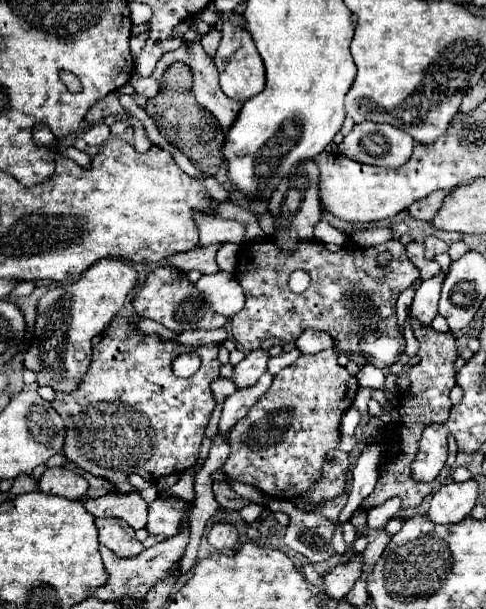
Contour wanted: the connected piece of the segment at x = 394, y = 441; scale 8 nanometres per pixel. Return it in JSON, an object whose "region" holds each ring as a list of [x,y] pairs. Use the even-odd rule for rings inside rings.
{"region":[[[409,319],[415,331],[417,341],[421,343],[419,347],[419,357],[421,363],[411,365],[409,367],[409,375],[411,375],[411,387],[401,395],[401,421],[399,425],[395,425],[389,433],[387,433],[387,453],[383,457],[383,463],[379,465],[379,481],[375,491],[363,501],[361,507],[375,507],[375,505],[383,505],[387,499],[391,497],[399,497],[403,501],[403,507],[419,507],[421,501],[439,485],[443,485],[449,477],[449,471],[455,463],[455,455],[457,455],[457,443],[455,439],[449,435],[447,443],[449,443],[449,457],[445,467],[441,469],[439,477],[431,483],[419,483],[409,475],[409,467],[417,455],[417,445],[421,439],[421,431],[431,425],[431,423],[445,423],[449,419],[449,411],[451,411],[451,399],[449,393],[455,387],[455,359],[457,359],[457,345],[455,345],[455,337],[451,333],[437,333],[433,327],[419,327],[419,323],[415,319]]]}

